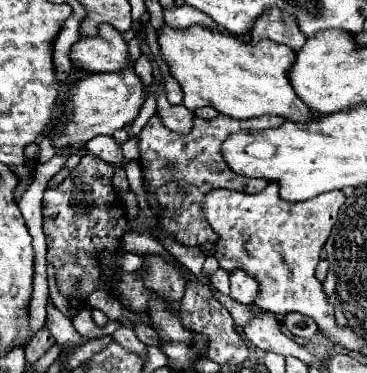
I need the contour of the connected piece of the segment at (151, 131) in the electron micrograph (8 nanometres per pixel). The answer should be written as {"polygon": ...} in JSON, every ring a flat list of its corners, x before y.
{"polygon":[[154,114,148,124,142,128,142,132,138,134,138,148,140,148,140,160,142,160,142,168,144,168,144,174,146,174,146,180,144,180,144,186,158,198,160,202,160,226,174,236,176,242,184,244,184,246,200,246,204,242,216,242,216,234,214,230,208,226,206,218,204,218,204,212,202,212,202,200,204,200,204,194,210,192,210,184,216,182,216,188,220,188,220,178,228,178,228,182,232,182,232,178,240,178,238,174,234,174,230,168,226,168,224,160,222,160,222,152,220,152,220,146,222,142,226,140,228,134,232,132,250,132,252,128,254,130,264,130,264,128,276,128,280,124,284,124,286,118,280,118,280,116,274,116,274,114,264,114,262,118,248,118,248,120,234,120,234,118,228,118,224,114,218,114,216,118,212,120,202,120,202,118,194,118,194,128,190,134,182,136,182,134,176,134,172,130,168,130,162,120,158,118,158,114]]}

